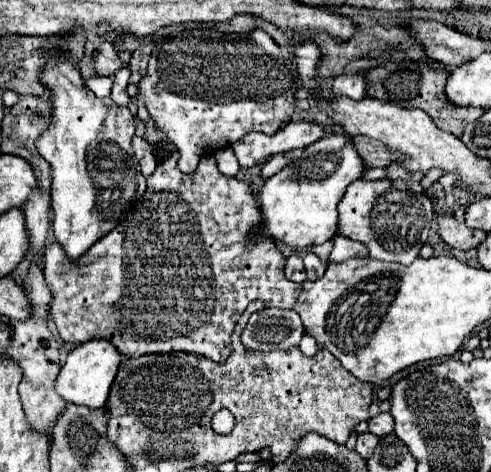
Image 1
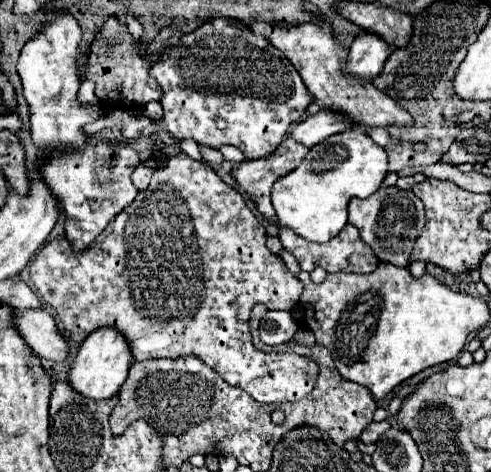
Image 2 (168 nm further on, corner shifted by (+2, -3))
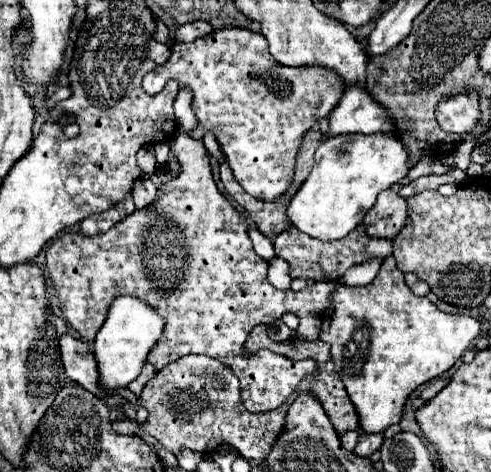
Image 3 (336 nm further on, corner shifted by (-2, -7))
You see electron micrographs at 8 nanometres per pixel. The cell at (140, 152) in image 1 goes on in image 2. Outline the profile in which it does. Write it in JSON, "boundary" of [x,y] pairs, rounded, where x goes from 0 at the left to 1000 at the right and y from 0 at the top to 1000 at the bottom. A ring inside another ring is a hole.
{"boundary":[[[279,352],[279,360],[271,364],[271,390],[275,390],[275,398],[279,403],[295,403],[299,394],[303,394],[303,381],[308,381],[308,369],[312,369],[312,360],[308,356],[299,356],[299,352]]]}

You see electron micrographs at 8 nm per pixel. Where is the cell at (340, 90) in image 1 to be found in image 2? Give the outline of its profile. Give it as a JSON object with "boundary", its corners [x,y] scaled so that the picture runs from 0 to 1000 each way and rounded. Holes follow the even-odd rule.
{"boundary":[[[743,64],[715,93],[707,148],[731,169],[760,169],[772,161],[792,110],[792,93],[776,76]]]}

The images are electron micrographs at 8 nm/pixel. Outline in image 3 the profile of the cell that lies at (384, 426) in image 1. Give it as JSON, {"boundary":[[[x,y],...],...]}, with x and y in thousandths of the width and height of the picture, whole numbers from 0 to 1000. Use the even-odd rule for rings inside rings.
{"boundary":[[[735,915],[731,919],[731,936],[727,936],[727,949],[723,949],[723,962],[727,966],[756,966],[764,953],[772,953],[780,936],[780,919],[747,919],[747,915]]]}

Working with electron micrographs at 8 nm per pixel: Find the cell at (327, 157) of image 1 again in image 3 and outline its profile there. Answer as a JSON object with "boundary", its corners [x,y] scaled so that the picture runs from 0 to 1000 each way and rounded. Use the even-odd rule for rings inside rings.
{"boundary":[[[699,284],[658,297],[633,369],[585,436],[593,475],[646,508],[703,504],[764,432],[768,411],[829,373],[829,331],[804,284]]]}

